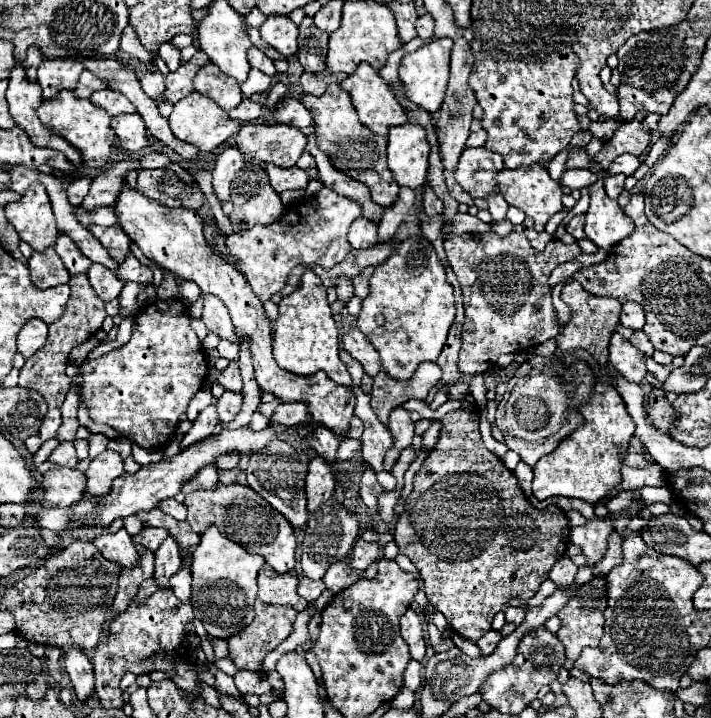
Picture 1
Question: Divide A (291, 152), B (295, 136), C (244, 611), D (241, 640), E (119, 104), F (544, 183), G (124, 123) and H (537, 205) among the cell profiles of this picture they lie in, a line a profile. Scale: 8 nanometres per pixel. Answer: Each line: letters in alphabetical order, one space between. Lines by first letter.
A B
C
D
E
F H
G

